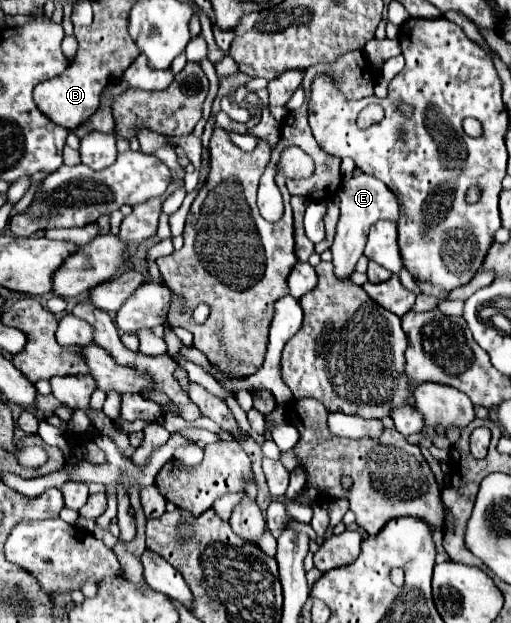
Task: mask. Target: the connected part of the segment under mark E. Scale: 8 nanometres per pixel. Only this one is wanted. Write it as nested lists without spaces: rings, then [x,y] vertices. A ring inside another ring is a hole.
[[[358,174],[358,176],[352,176],[348,182],[342,182],[342,186],[338,188],[338,198],[340,198],[340,220],[338,220],[336,238],[334,238],[334,244],[330,250],[334,254],[332,264],[334,264],[336,276],[346,278],[354,272],[354,266],[356,266],[358,258],[362,256],[368,228],[378,220],[396,222],[400,212],[398,212],[396,196],[388,190],[388,186],[366,174]]]

